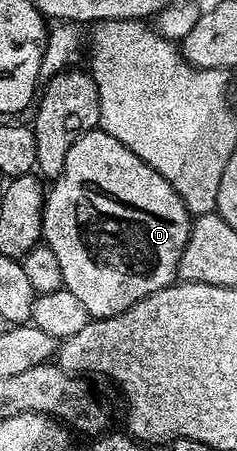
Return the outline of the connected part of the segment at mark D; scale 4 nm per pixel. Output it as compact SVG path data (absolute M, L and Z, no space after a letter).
M93 130L82 134L82 138L78 138L78 142L74 142L74 146L70 146L70 150L66 154L66 166L62 166L62 174L54 177L51 184L44 198L42 240L50 250L54 250L54 258L58 258L58 266L62 266L64 287L70 294L74 294L74 298L78 298L78 302L82 302L82 306L86 306L89 317L120 316L130 305L136 304L142 298L146 298L158 290L167 288L177 279L182 250L188 241L193 217L190 215L188 207L182 202L180 195L174 190L174 186L170 186L170 182L166 182L166 178L162 178L162 174L155 172L146 161L138 158L138 154L134 154L129 148L122 146L122 142L118 142L118 138L106 134L103 130Z

